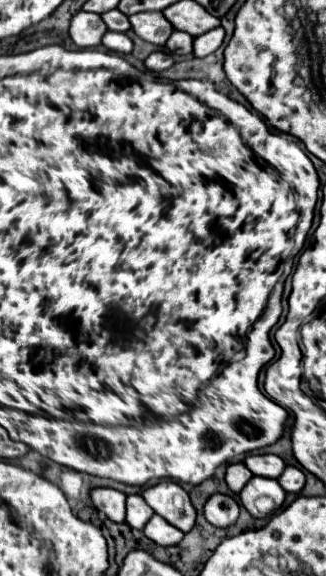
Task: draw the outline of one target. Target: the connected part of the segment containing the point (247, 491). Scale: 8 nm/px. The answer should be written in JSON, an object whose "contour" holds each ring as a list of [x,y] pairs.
{"contour":[[[253,477],[245,487],[243,491],[239,493],[241,497],[241,505],[253,515],[253,517],[263,517],[261,511],[257,509],[257,499],[259,497],[271,497],[275,501],[277,507],[283,505],[285,501],[285,491],[281,489],[279,481],[277,479],[267,479],[267,477]]]}

